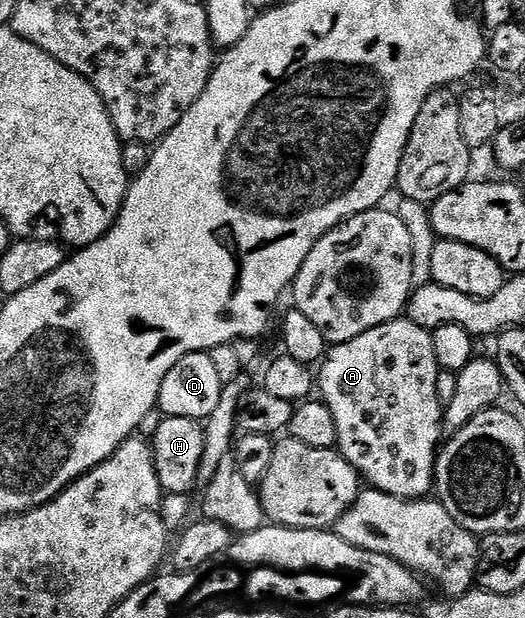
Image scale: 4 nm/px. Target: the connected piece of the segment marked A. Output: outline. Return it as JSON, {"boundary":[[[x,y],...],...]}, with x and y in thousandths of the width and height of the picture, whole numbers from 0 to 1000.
{"boundary":[[[758,513],[743,519],[743,523],[722,526],[714,532],[699,532],[699,539],[684,539],[684,545],[669,545],[669,552],[632,557],[621,566],[619,578],[608,589],[608,599],[611,599],[611,607],[608,600],[608,646],[610,650],[623,655],[623,662],[630,662],[630,675],[638,675],[640,728],[650,731],[650,738],[686,765],[690,777],[709,793],[728,794],[745,804],[760,807],[811,806],[829,788],[832,738],[844,717],[844,704],[840,710],[840,697],[844,699],[844,654],[836,649],[836,636],[832,634],[832,604],[836,595],[829,584],[829,558],[825,557],[823,540],[798,526],[785,523],[779,515]]]}

